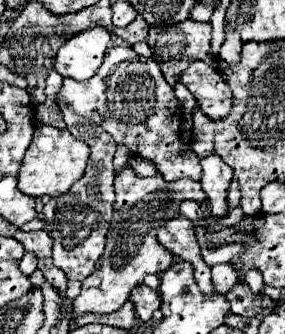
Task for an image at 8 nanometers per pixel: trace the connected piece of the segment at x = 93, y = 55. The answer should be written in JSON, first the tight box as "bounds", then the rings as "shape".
{"bounds":[54,25,112,79],"shape":[[[102,25],[72,35],[58,49],[54,69],[62,77],[72,77],[72,79],[92,77],[102,65],[102,59],[108,51],[110,37],[112,33]]]}

